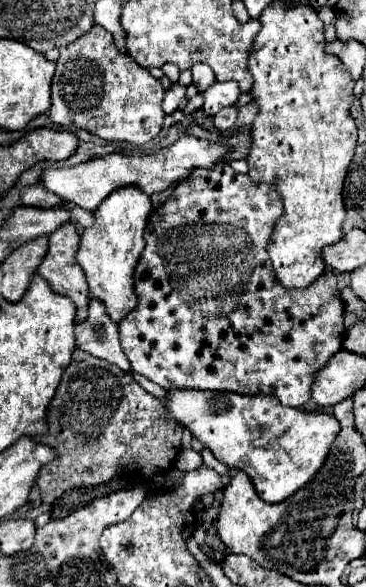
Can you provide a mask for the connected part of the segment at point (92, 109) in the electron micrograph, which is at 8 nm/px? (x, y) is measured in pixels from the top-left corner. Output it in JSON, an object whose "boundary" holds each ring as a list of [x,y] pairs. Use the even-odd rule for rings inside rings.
{"boundary":[[[101,25],[91,27],[91,31],[79,37],[75,43],[69,43],[59,49],[61,57],[57,61],[57,71],[51,85],[51,109],[49,119],[55,127],[73,127],[85,129],[105,141],[127,141],[135,145],[143,145],[151,141],[163,127],[163,85],[159,79],[151,77],[141,65],[137,65],[129,55],[121,55],[115,49],[113,37]]]}

